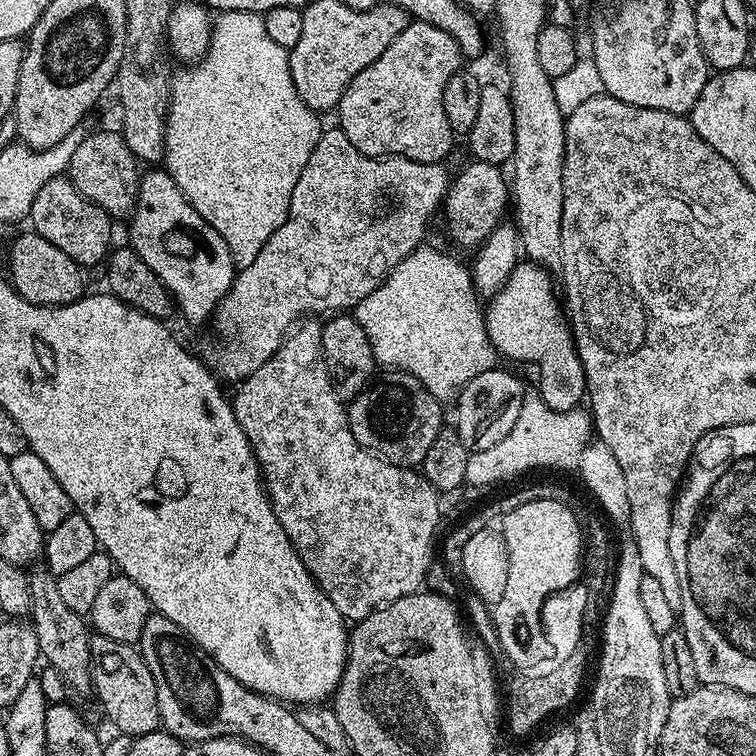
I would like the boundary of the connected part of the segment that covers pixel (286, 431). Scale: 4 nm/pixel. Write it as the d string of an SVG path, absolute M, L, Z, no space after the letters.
M304 318L293 327L292 331L285 336L280 344L280 349L275 352L268 361L254 374L250 374L239 385L236 396L231 397L232 409L238 418L238 426L246 434L246 438L252 447L252 453L256 455L256 461L260 464L260 475L264 481L264 491L268 494L268 501L272 503L274 514L286 530L286 538L294 546L296 556L304 565L306 570L316 579L317 584L338 606L338 614L342 614L345 621L359 622L364 620L372 612L377 612L380 608L385 608L398 598L406 598L410 594L421 591L424 575L428 572L428 567L432 564L432 539L436 536L436 527L440 524L440 500L432 484L419 471L411 468L399 468L397 464L391 464L389 460L381 460L374 452L368 452L350 434L348 425L348 413L345 405L336 396L336 391L332 385L332 380L328 377L326 362L322 354L322 330L323 323L316 318Z

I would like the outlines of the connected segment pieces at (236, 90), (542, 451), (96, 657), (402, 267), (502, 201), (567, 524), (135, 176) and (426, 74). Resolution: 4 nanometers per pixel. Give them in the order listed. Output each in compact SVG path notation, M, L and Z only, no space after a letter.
M222 12L215 17L210 28L210 43L206 55L199 62L193 63L185 72L175 73L172 80L172 100L168 104L168 133L164 135L163 167L172 175L174 182L178 182L178 190L186 194L190 206L226 238L226 246L230 246L232 261L237 269L250 266L254 258L258 258L258 250L266 246L270 234L286 222L286 214L290 210L290 194L294 194L294 186L302 170L306 170L306 162L310 162L310 154L314 154L314 146L318 142L322 131L321 117L298 98L298 90L294 90L294 78L290 78L290 62L288 61L289 49L278 46L278 42L270 39L266 34L266 22L259 12Z
M525 395L522 410L518 410L518 422L490 450L473 452L466 462L465 485L498 486L503 480L511 476L520 476L531 468L572 468L580 462L580 455L584 447L594 436L592 417L580 408L571 408L569 412L550 410L546 402L539 395Z
M93 635L90 642L92 659L92 691L100 699L100 708L119 735L135 738L161 727L158 710L158 686L150 666L142 658L139 647L114 642L114 638Z
M415 248L403 262L388 275L374 294L366 294L354 309L356 321L370 338L372 353L377 365L392 364L393 369L409 372L430 395L441 402L455 401L460 392L486 370L497 367L498 353L492 347L484 325L482 304L476 287L472 285L472 273L467 263L455 260L436 248Z
M472 160L457 176L455 173L451 177L448 193L442 201L442 216L444 212L448 236L458 247L475 249L505 219L504 211L510 208L510 188L505 173L503 176L500 172L503 172L501 165Z
M534 501L519 506L502 517L502 531L509 554L506 590L491 609L492 620L500 639L500 652L508 655L516 668L546 663L548 644L536 628L536 608L552 588L577 583L582 572L582 524L576 521L573 509L560 501Z
M92 132L85 140L76 144L76 149L68 156L66 175L72 184L94 206L113 218L131 217L136 208L136 195L140 185L141 169L136 156L126 146L123 135L116 132Z
M421 20L409 22L406 30L345 86L338 105L338 126L367 156L405 156L427 164L447 161L454 133L446 122L442 98L446 82L461 71L460 60L460 48L446 30Z

